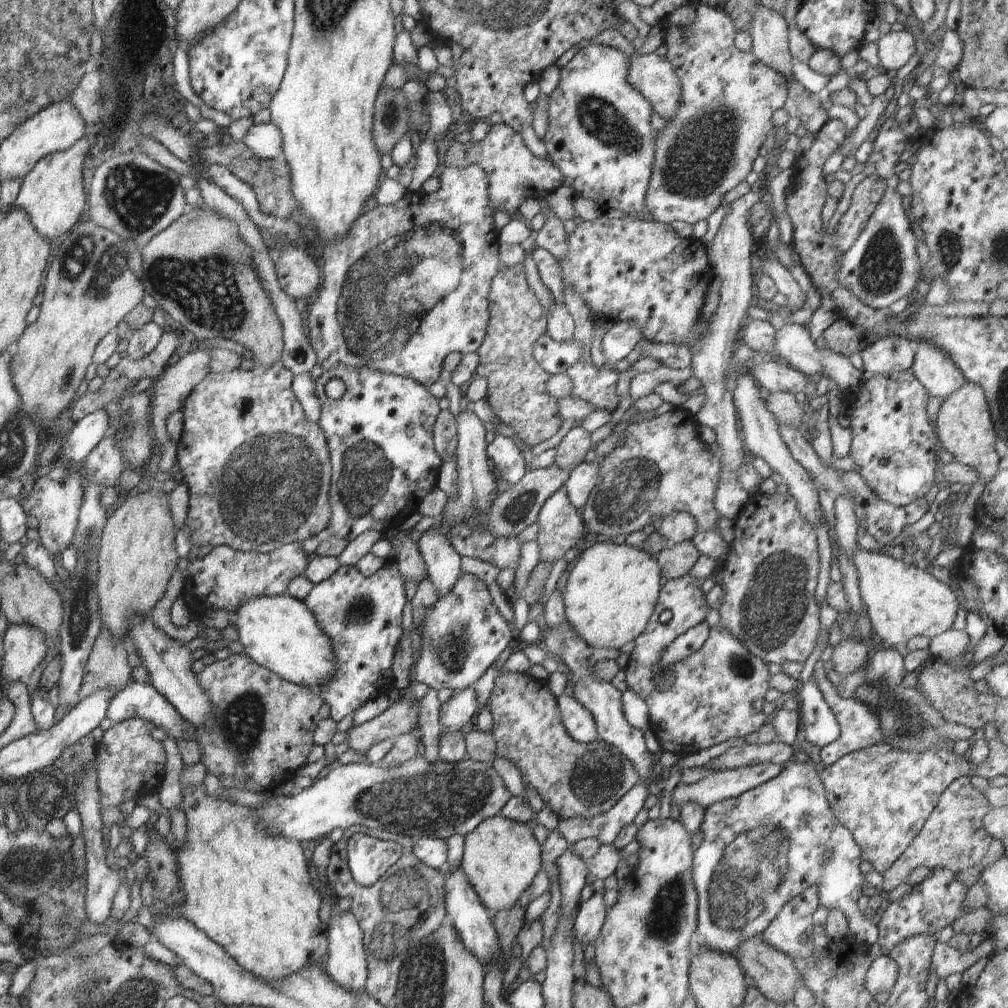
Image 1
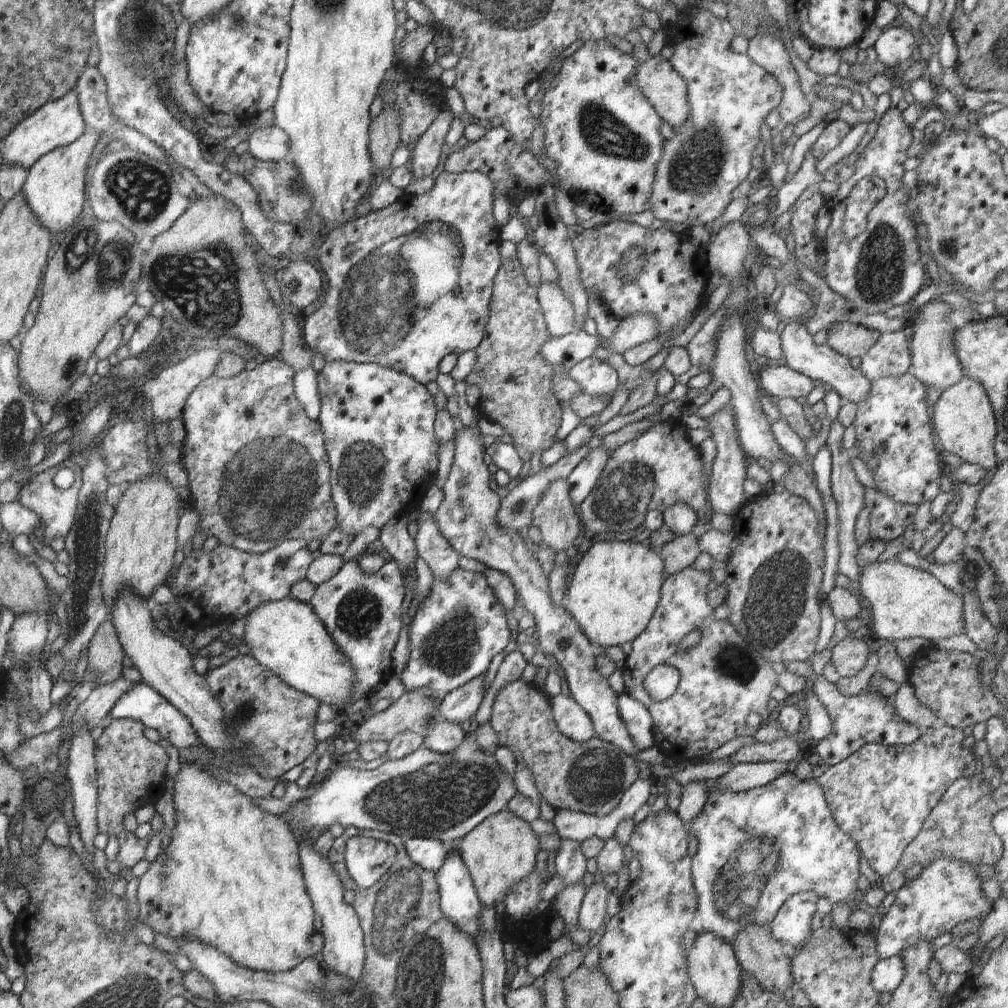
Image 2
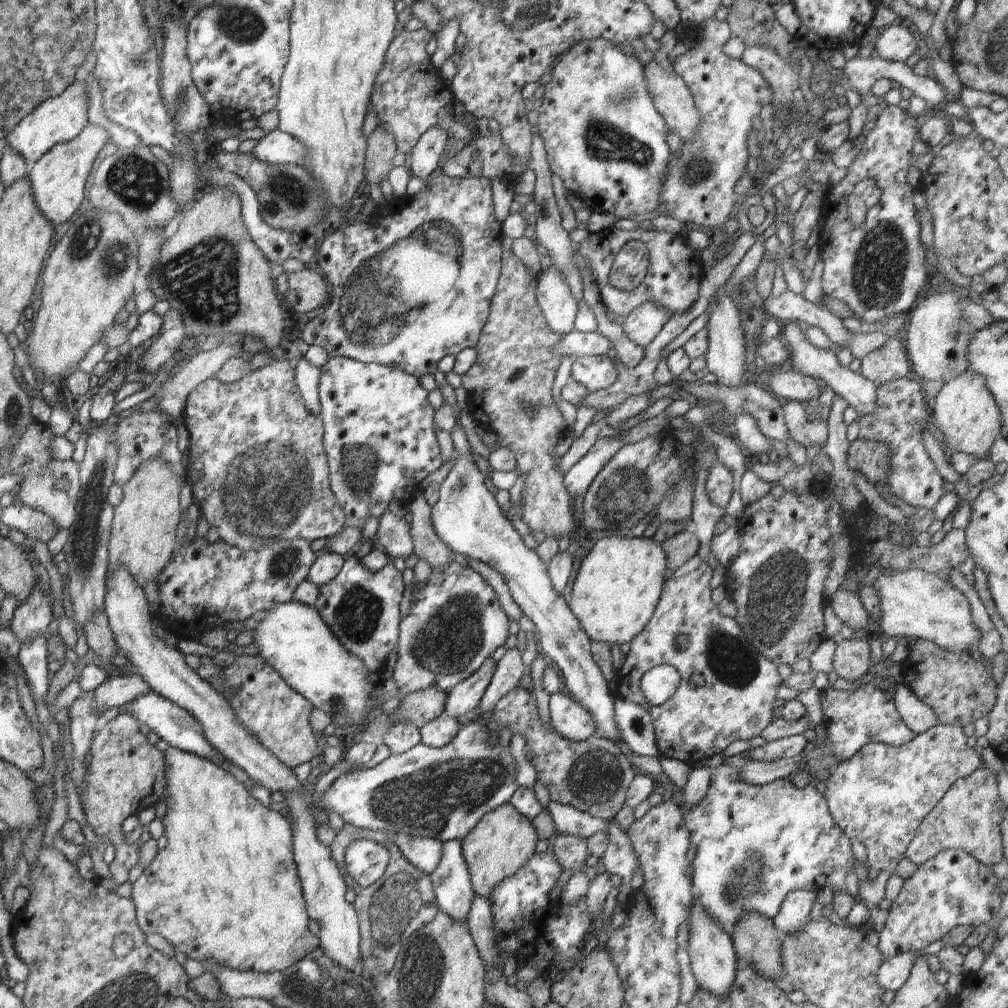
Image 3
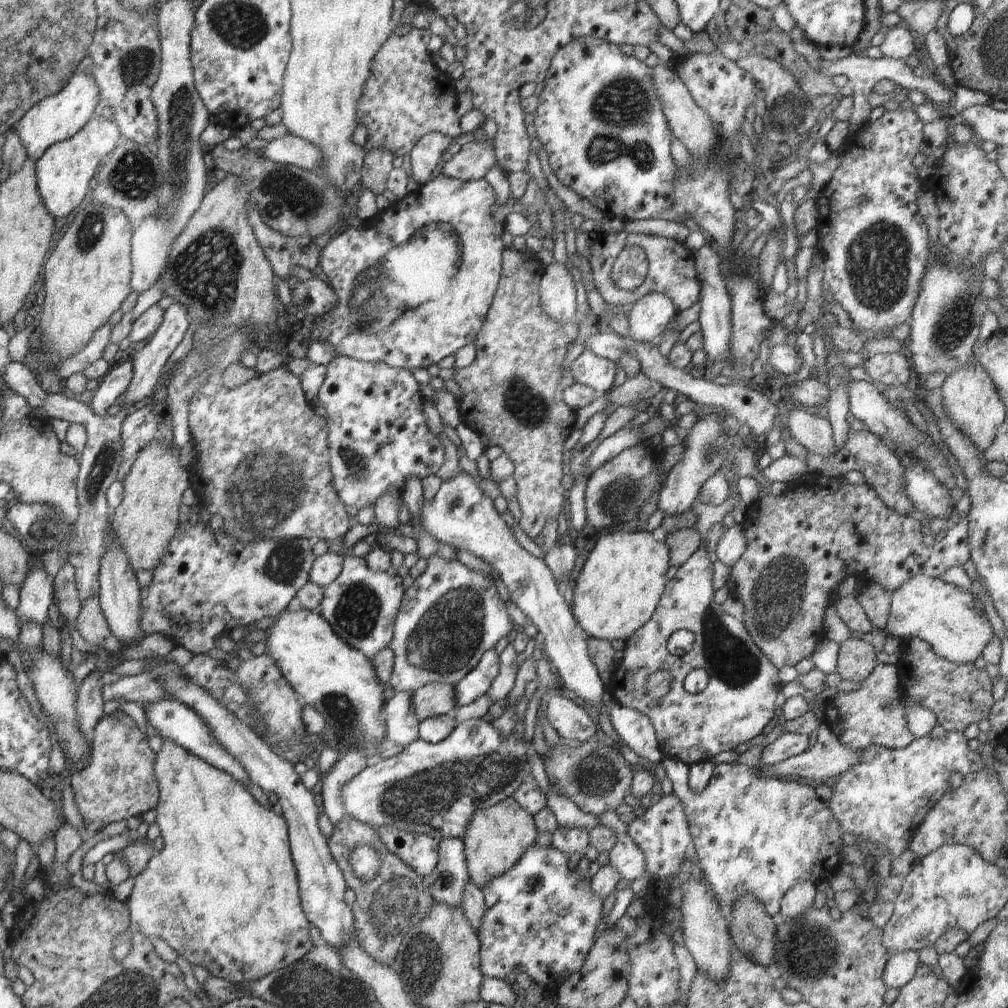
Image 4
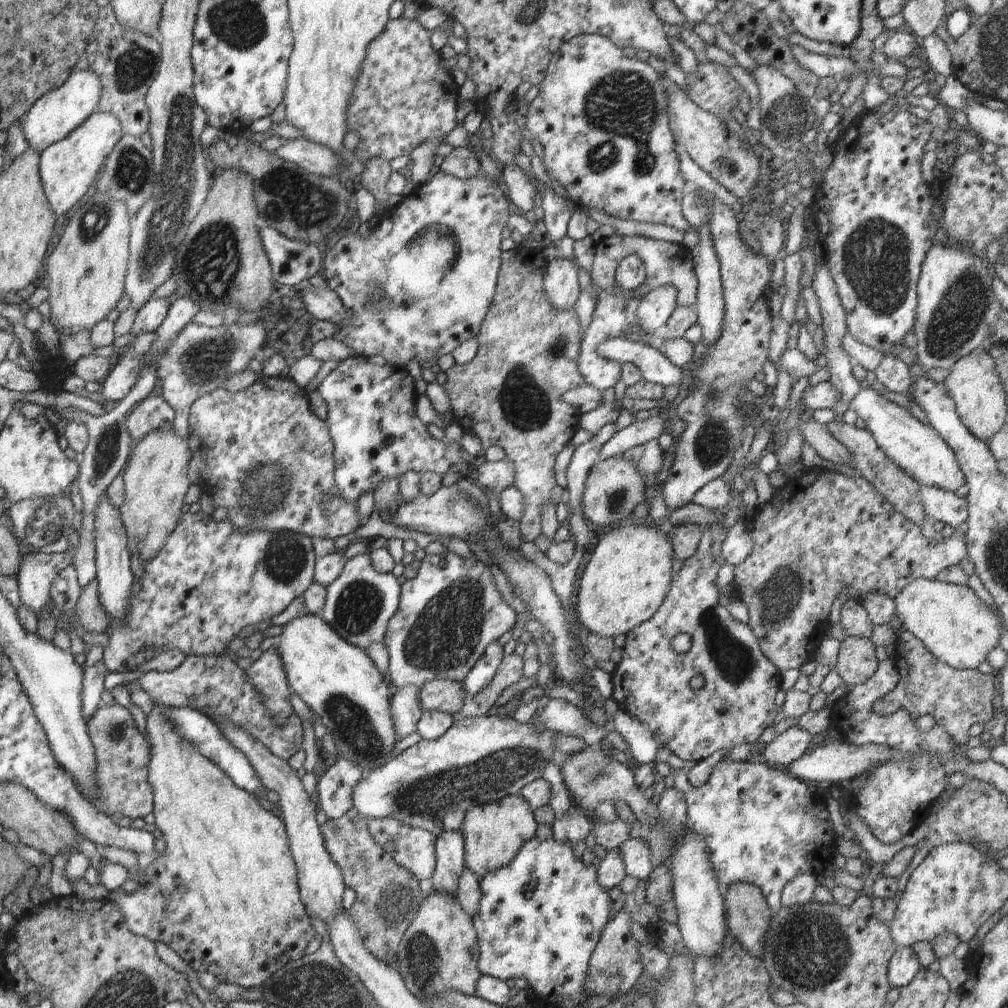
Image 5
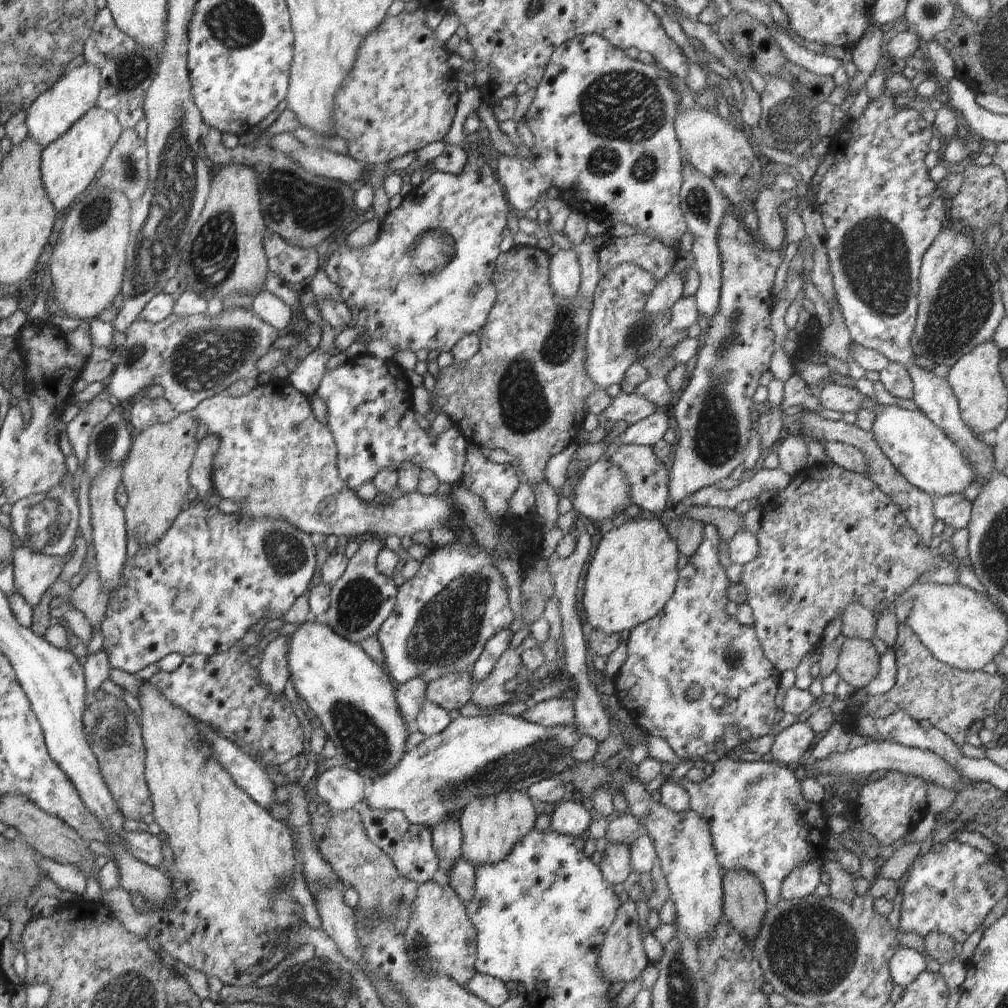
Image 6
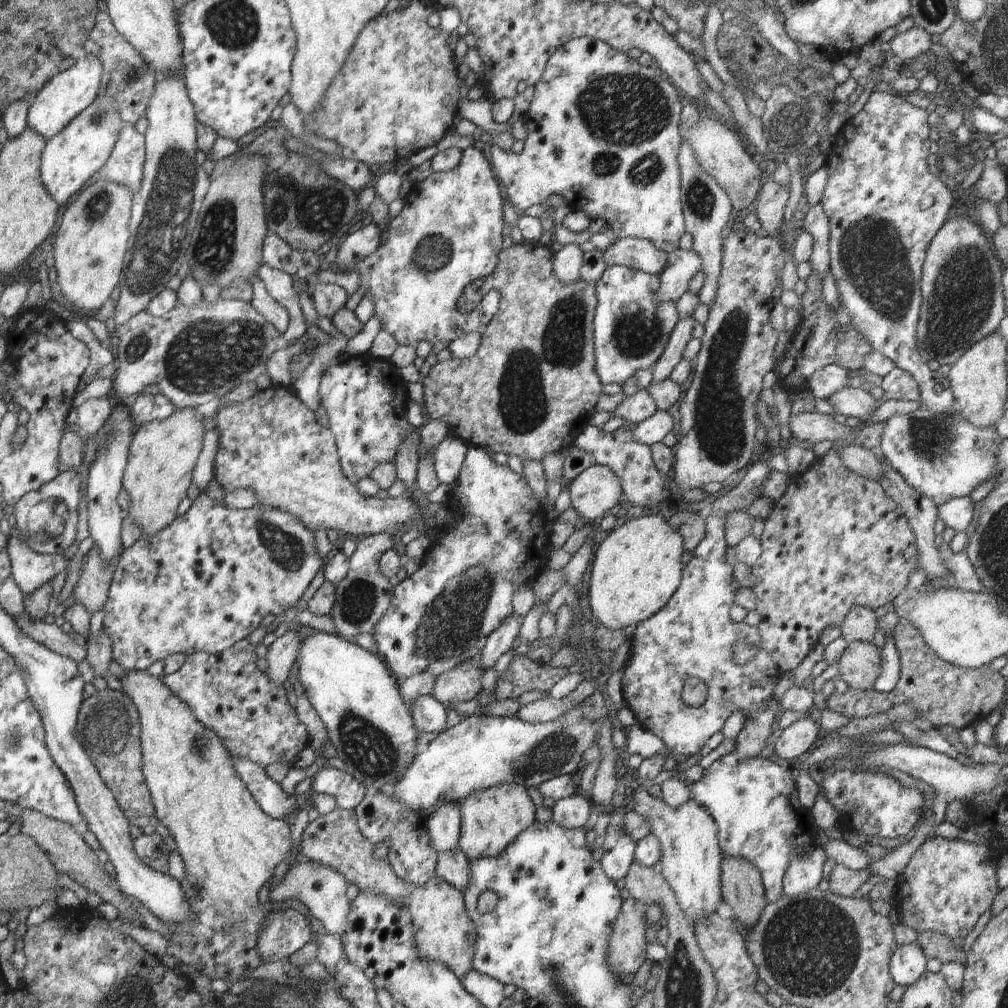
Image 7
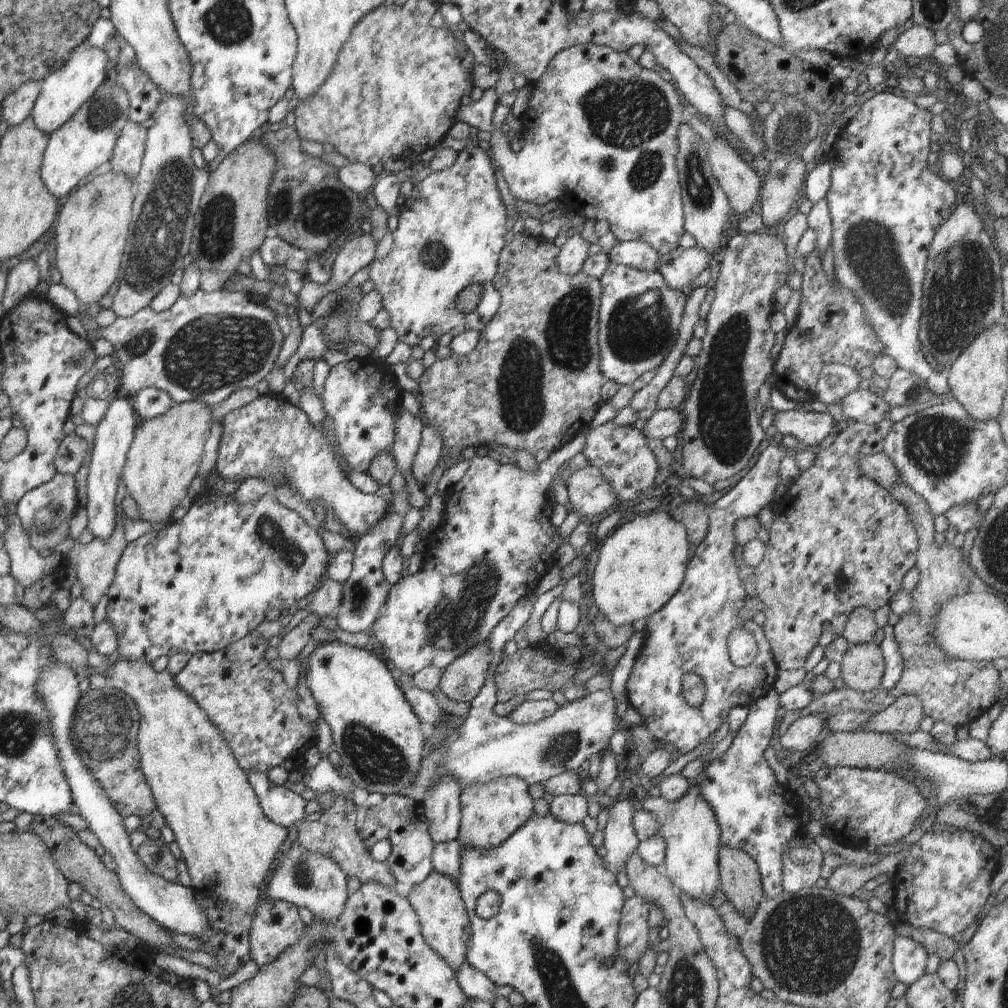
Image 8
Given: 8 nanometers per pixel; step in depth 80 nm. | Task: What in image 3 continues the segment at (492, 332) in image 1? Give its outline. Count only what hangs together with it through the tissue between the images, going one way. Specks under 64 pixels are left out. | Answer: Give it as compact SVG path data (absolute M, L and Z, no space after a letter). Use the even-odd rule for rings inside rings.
M510 251L503 252L501 272L496 284L496 293L490 304L490 314L475 350L475 364L462 375L462 385L468 393L467 412L480 429L488 429L500 446L510 448L518 462L519 475L526 476L522 490L524 506L520 519L531 532L543 532L546 537L559 540L563 536L571 537L576 533L579 523L576 521L573 500L563 484L564 475L558 470L560 459L554 457L556 444L568 434L562 412L552 396L552 385L559 369L558 356L554 356L554 346L560 342L560 334L550 330L537 302L537 278L528 272L528 268Z

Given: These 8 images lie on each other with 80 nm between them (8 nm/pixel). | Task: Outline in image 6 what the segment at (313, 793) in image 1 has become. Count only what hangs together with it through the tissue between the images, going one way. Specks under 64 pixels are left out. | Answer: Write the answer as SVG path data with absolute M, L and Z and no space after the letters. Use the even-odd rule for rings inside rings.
M508 714L459 717L442 733L426 737L414 750L404 752L402 760L388 774L384 772L384 776L372 780L372 791L368 796L364 794L364 802L380 812L398 810L410 824L430 830L448 818L459 822L462 810L474 798L494 796L504 789L508 789L508 792L524 791L536 782L558 777L575 766L571 749L578 744L582 735L576 723L544 727Z

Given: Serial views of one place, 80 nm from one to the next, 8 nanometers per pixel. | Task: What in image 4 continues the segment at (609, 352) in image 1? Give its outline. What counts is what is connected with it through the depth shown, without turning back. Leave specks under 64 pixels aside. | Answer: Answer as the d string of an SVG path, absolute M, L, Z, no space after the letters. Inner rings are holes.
M648 294L638 300L630 310L628 334L636 342L652 345L655 339L666 331L677 312L666 294Z

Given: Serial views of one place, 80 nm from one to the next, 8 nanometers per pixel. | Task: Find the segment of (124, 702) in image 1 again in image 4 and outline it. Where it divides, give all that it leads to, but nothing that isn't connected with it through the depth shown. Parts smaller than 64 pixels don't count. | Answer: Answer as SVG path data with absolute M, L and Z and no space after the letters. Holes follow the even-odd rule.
M175 700L148 702L148 704L144 704L144 714L150 722L148 727L159 734L162 739L166 738L166 740L176 742L176 744L182 746L186 752L190 752L190 754L194 754L194 756L226 772L226 774L230 774L234 780L238 780L238 782L244 786L251 781L248 774L246 774L246 769L242 768L242 764L240 764L236 758L232 758L220 744L217 744L208 726L201 721L200 716L198 716L194 710L188 708L186 704L182 704Z

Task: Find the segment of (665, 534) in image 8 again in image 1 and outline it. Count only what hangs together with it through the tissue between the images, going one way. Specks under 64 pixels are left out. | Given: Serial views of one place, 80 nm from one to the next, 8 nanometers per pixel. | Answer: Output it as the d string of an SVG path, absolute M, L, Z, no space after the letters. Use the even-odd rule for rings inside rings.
M596 543L574 564L562 595L567 622L590 648L620 650L646 629L661 590L657 561L628 544Z

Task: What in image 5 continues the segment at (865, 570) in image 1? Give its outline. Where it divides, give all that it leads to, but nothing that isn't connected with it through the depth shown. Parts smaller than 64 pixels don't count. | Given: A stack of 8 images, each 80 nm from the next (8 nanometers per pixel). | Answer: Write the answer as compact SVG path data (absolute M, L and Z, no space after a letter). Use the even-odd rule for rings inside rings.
M918 578L911 581L894 599L890 628L896 634L910 632L933 656L956 669L978 669L986 654L1000 644L1001 620L974 591L956 582Z

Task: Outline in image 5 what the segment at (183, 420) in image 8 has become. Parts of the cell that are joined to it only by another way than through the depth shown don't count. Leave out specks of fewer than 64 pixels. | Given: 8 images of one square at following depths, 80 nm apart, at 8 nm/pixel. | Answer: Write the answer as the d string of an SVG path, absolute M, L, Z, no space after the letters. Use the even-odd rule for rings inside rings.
M174 429L148 432L142 442L132 448L130 459L121 474L126 500L119 512L127 536L128 551L132 556L139 554L144 563L152 560L164 548L183 512L184 498L191 486L188 466L193 458L188 439L178 438Z

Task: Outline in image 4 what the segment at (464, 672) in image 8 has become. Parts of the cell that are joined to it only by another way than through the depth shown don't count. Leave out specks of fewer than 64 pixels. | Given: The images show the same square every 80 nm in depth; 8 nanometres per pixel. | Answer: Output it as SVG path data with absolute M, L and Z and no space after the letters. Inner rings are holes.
M431 683L418 688L411 695L410 702L418 722L436 716L449 715L457 709L454 687L448 684Z

